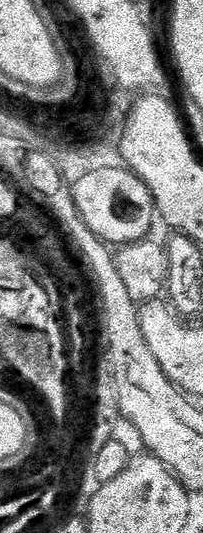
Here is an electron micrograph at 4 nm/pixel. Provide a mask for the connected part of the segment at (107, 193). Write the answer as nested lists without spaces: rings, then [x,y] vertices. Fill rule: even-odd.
[[[99,165],[98,170],[86,176],[73,179],[72,201],[84,224],[96,237],[114,248],[121,248],[130,242],[140,242],[156,223],[156,207],[152,192],[125,165]]]

